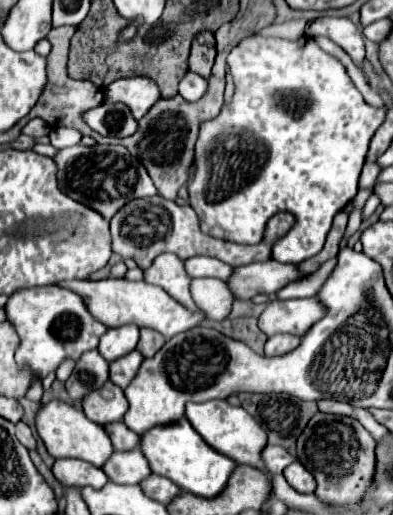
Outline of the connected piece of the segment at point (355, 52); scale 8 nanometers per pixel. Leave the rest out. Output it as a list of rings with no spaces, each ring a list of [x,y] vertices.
[[[323,16],[313,20],[307,30],[309,36],[327,36],[331,38],[335,44],[339,44],[357,66],[361,66],[363,58],[365,58],[365,42],[361,32],[357,30],[357,26],[347,20],[347,18],[331,18],[331,16]]]

